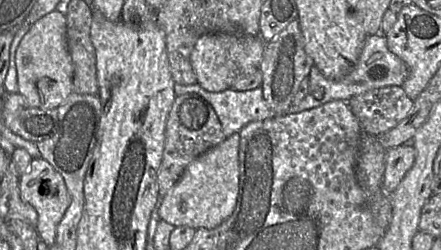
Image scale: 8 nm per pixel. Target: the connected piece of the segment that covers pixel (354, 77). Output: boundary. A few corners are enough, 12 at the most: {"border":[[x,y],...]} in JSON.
{"border":[[385,35],[366,38],[353,69],[327,79],[315,66],[298,113],[364,92],[402,86],[408,68]]}

